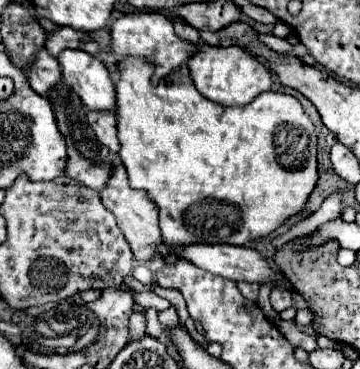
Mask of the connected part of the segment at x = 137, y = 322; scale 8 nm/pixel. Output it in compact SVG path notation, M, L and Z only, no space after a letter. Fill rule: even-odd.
M135 313L131 317L131 327L129 327L129 341L131 339L139 339L145 335L145 317L143 313Z

